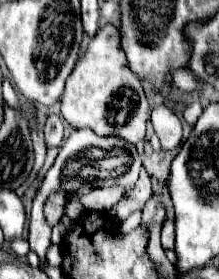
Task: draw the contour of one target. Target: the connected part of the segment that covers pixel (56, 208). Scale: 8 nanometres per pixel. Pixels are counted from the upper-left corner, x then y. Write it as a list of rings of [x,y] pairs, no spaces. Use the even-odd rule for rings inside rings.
[[[58,191],[51,193],[47,198],[44,207],[44,215],[46,222],[50,227],[53,227],[61,218],[67,195],[69,195],[68,191]]]

